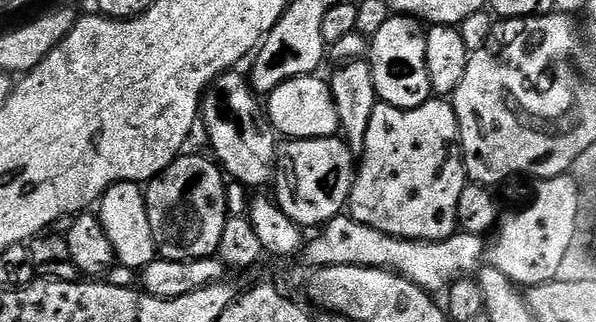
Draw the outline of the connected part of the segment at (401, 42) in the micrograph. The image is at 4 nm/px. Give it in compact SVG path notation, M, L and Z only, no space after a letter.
M390 16L370 39L370 65L376 97L383 105L409 110L433 97L430 72L426 72L426 30L417 19Z

